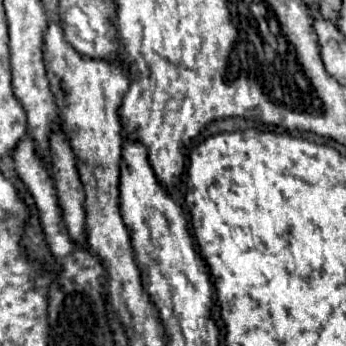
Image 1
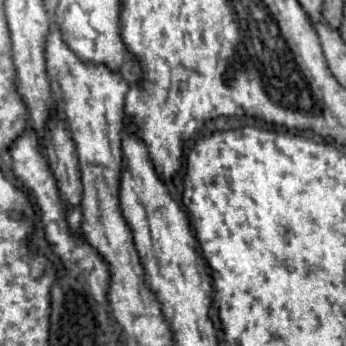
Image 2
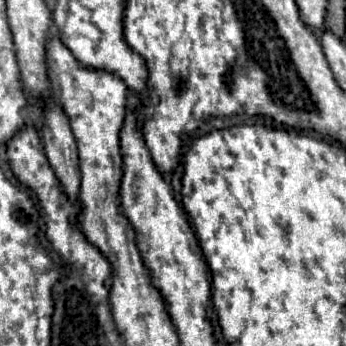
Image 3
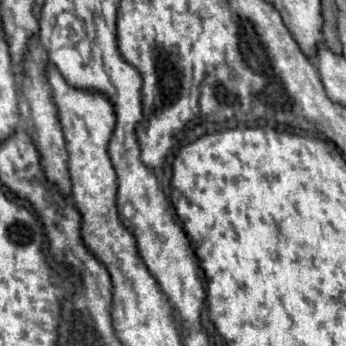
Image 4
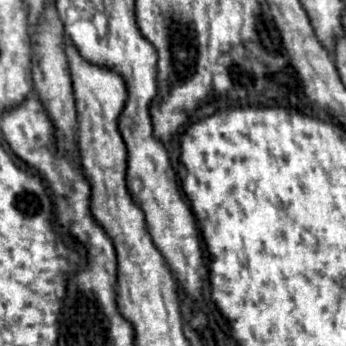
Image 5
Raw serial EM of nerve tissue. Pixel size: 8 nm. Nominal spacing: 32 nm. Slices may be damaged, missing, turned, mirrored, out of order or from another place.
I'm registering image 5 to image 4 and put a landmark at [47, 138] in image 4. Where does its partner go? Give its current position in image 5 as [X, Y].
[59, 109]

